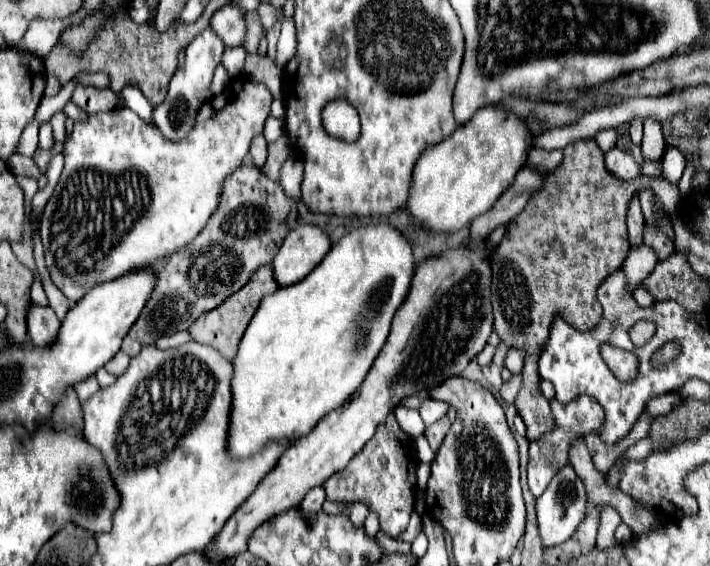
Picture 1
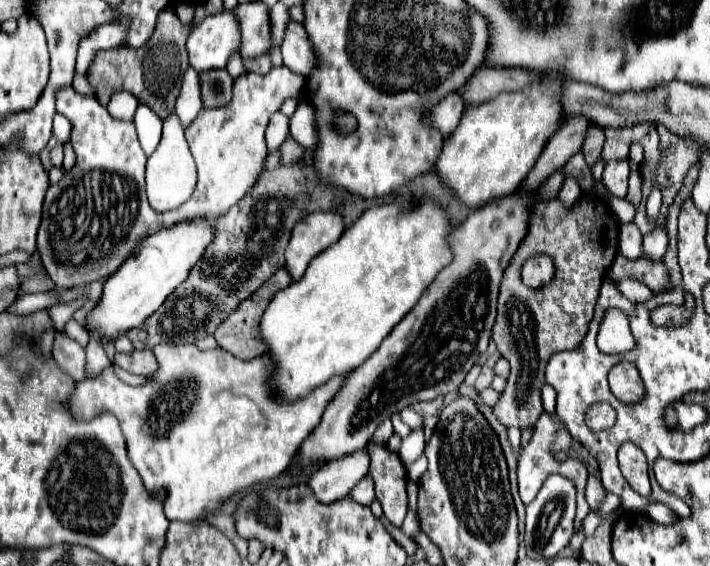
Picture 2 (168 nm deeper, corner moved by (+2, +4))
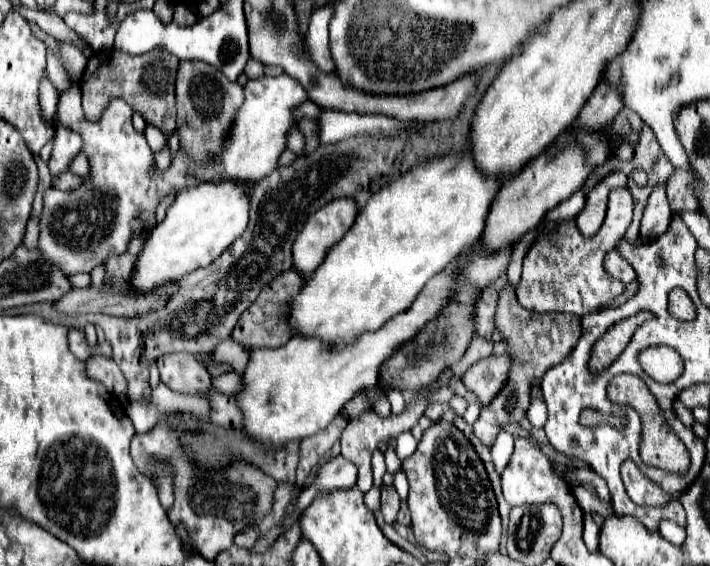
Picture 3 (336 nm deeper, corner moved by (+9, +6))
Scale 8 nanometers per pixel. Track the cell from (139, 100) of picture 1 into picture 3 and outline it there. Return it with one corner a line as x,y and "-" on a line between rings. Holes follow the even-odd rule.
147,124
147,126
145,126
145,140
147,140
147,144
151,146
153,152
165,146
165,136
163,136
163,132
157,130
153,124

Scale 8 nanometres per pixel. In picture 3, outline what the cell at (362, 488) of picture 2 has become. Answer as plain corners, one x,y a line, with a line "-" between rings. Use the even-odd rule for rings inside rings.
441,386
441,388
439,388
435,394
431,394
427,400
415,400
415,402
411,402
411,404
405,408
403,414
393,414
391,418
381,418
381,416
377,416
375,412
367,412
367,414
363,414
361,418
351,420
351,422
347,424
347,428
343,430
343,434
341,434
341,454
343,454
345,458
349,458
349,460
359,468
357,488
359,488
361,492
367,492
367,490
373,486
373,476
371,476
371,454
373,454
375,448
379,446
379,442
388,440
389,443
392,439
397,438
401,432
411,430
411,428
417,424
419,416
425,412
425,408
427,408
431,402
437,402
437,400
439,400
439,402
449,402
453,396
455,396
453,388

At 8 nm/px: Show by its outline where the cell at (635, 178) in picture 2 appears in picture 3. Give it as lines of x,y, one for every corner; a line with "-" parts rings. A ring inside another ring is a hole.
615,188
609,200
609,214
595,236
585,238
575,220
559,222
557,234
553,238
537,240
527,256
523,258
523,274
517,284
519,304
535,312
571,312
585,316
599,306
613,302
625,292
625,284
615,280
605,272
603,258
609,250
615,248
617,240
627,232
633,220
633,196
629,188

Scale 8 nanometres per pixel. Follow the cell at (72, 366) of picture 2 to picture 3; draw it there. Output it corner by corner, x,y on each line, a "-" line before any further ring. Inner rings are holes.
91,356
85,364
85,374
91,380
99,380
111,394
125,394
125,378
111,356

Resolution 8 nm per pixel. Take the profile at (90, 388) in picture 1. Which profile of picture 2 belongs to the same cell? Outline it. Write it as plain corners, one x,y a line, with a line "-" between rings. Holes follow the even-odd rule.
94,336
90,338
90,342
86,346
86,364
88,364
86,366
86,372
88,372
90,378
98,376
98,372
102,372
104,368
110,366
110,358
106,356
100,340
94,338

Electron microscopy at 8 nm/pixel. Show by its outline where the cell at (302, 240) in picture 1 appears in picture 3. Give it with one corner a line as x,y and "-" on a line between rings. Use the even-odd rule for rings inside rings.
337,198
337,200
331,200
327,206
319,208
317,212
313,212
309,218
307,218
307,224
301,228
299,236
295,238
295,244
293,244
293,268
309,278
315,268
321,264
323,256
327,254
327,250
339,242
343,238
343,234
351,228
353,220
355,220
355,214
357,214
357,204
351,200
351,198

